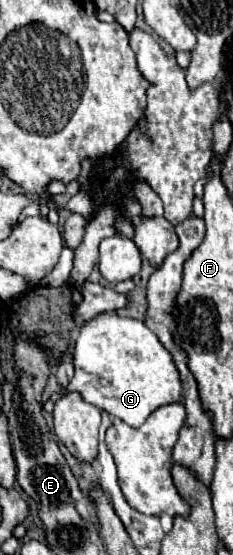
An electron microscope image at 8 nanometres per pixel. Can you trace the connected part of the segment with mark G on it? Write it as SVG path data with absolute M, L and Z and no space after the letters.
M113 312L85 322L75 336L73 364L73 380L61 392L50 397L53 402L77 390L89 404L133 428L139 428L159 406L183 400L183 384L171 352L141 320L135 318L117 316Z

